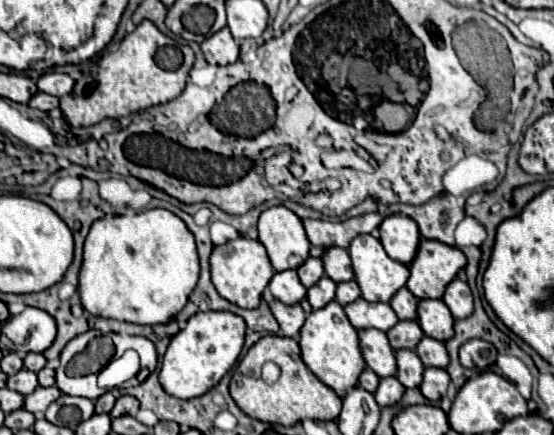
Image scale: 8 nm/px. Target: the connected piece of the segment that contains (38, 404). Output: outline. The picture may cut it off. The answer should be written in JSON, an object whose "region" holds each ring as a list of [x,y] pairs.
{"region":[[[38,386],[34,392],[24,396],[24,408],[28,412],[32,412],[34,416],[42,416],[44,410],[48,408],[48,404],[54,402],[58,396],[60,396],[58,386],[48,386],[48,388]]]}

